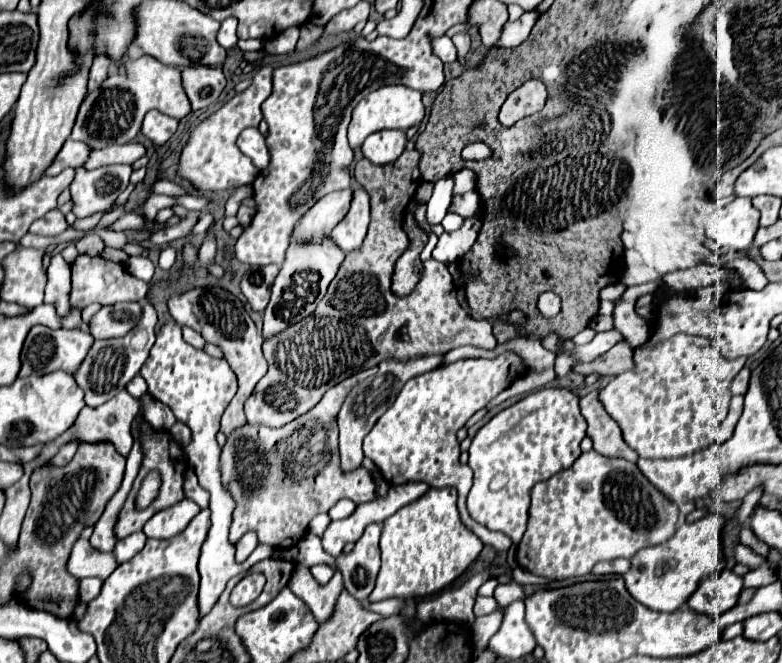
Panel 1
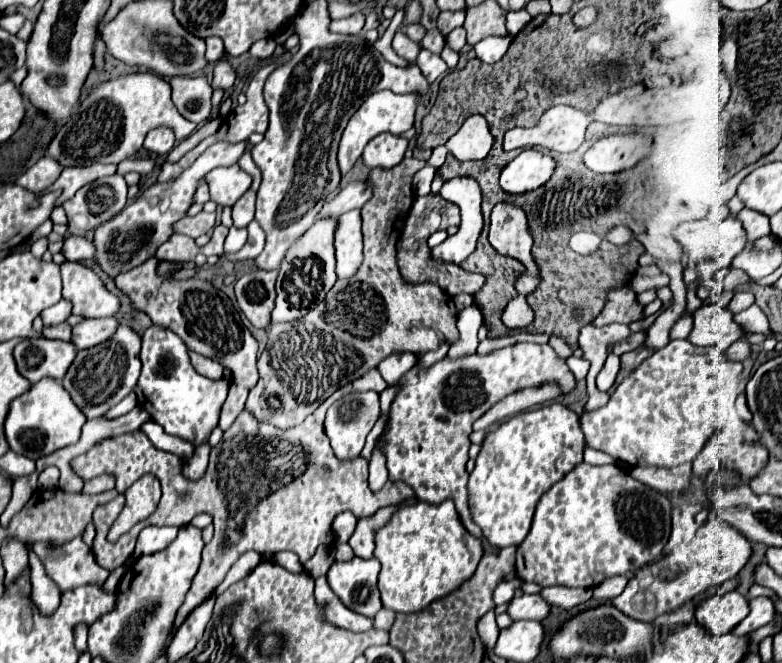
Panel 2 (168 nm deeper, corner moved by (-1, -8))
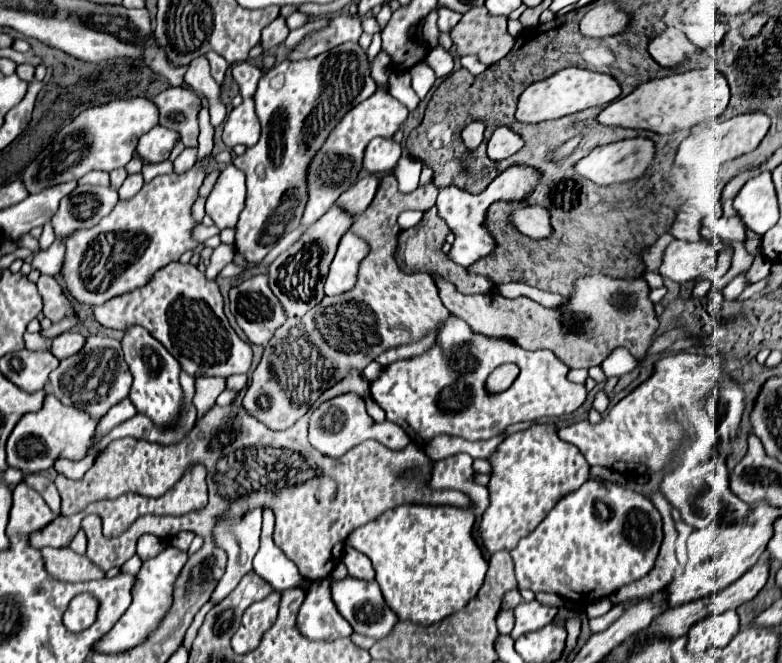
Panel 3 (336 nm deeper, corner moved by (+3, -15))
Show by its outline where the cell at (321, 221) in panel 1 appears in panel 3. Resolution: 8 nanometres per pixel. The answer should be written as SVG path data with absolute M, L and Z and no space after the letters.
M370 175L370 177L356 181L348 191L344 191L338 197L338 201L336 201L338 207L346 209L352 215L360 215L372 203L376 189L378 189L378 183L380 183L380 177L376 177L376 175Z

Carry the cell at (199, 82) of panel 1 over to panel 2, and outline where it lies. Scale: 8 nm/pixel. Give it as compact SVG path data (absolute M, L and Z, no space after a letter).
M176 76L170 80L172 100L184 118L204 124L212 110L212 86L206 76Z

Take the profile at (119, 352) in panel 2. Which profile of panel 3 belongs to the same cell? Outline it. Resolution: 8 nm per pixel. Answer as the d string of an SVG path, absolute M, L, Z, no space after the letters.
M100 335L86 337L84 347L76 355L62 359L60 365L50 373L52 393L64 405L74 405L78 409L84 409L90 415L96 415L96 419L104 417L112 405L126 399L130 385L132 385L132 375L128 371L128 365L124 363L124 357L120 355L120 343L116 339Z

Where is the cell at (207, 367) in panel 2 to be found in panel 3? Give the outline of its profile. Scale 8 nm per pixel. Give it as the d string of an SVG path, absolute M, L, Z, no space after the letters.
M212 377L212 379L196 379L196 395L194 395L194 405L198 409L198 417L204 415L214 403L216 397L226 389L226 379L224 377Z

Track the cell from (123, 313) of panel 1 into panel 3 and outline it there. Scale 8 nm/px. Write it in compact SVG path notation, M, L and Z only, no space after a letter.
M66 331L58 337L52 339L52 345L50 345L50 353L56 357L56 359L64 359L64 357L70 357L74 353L80 351L80 347L84 345L84 339L80 333L76 331Z

